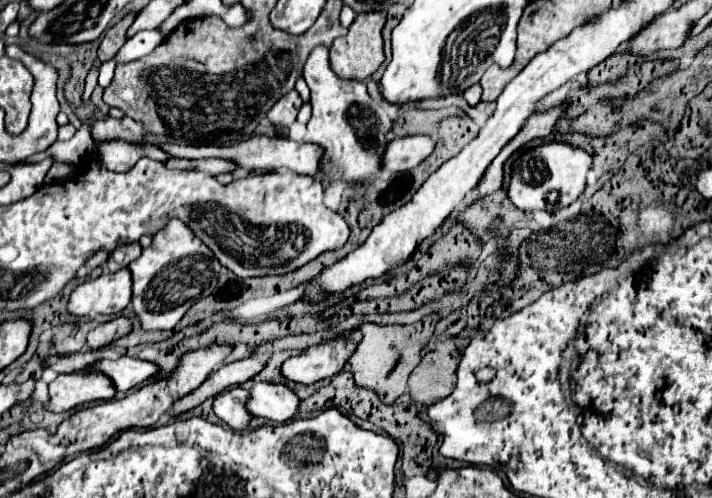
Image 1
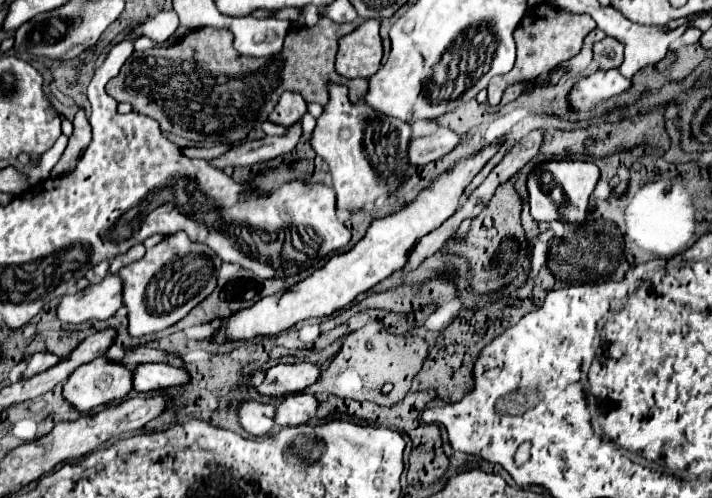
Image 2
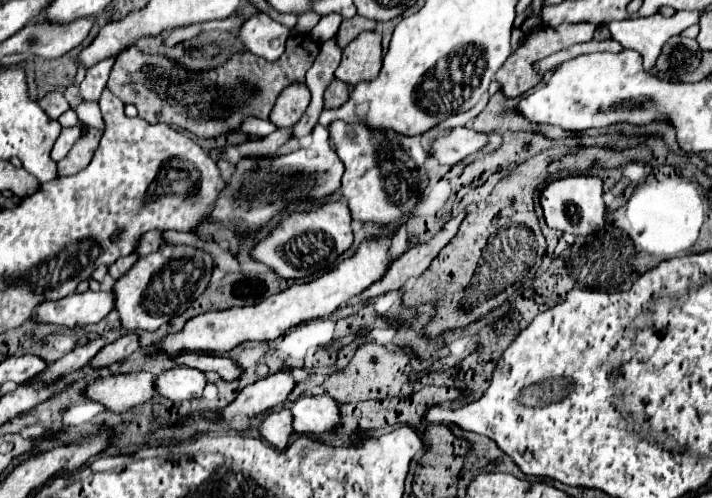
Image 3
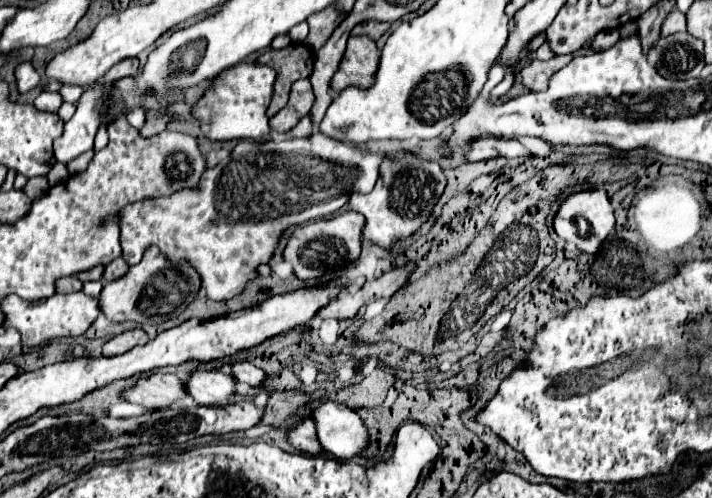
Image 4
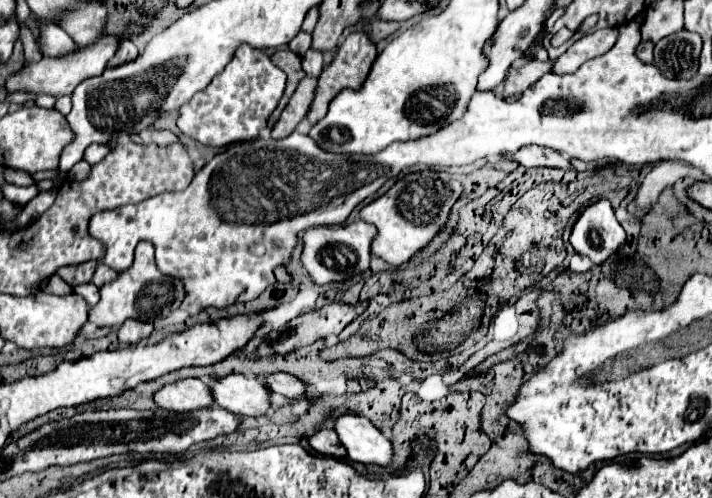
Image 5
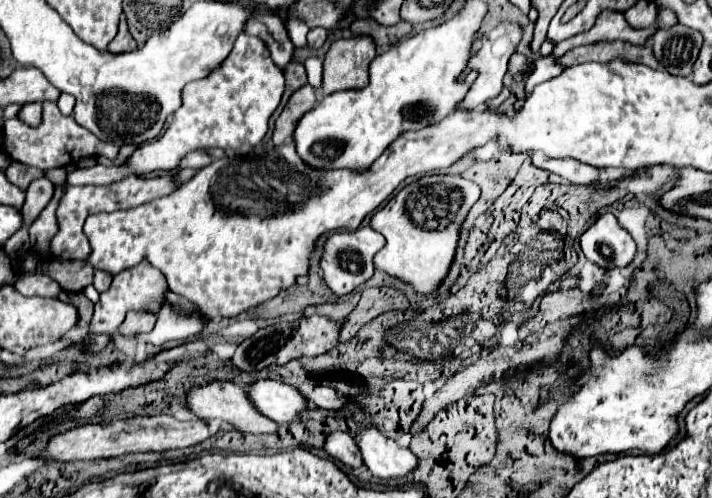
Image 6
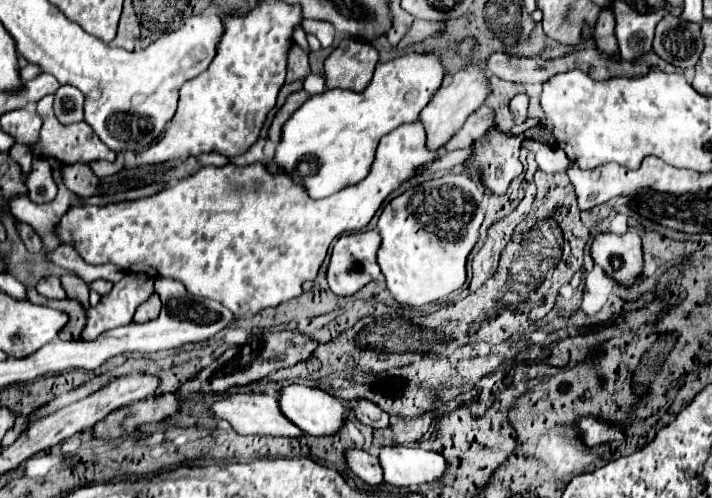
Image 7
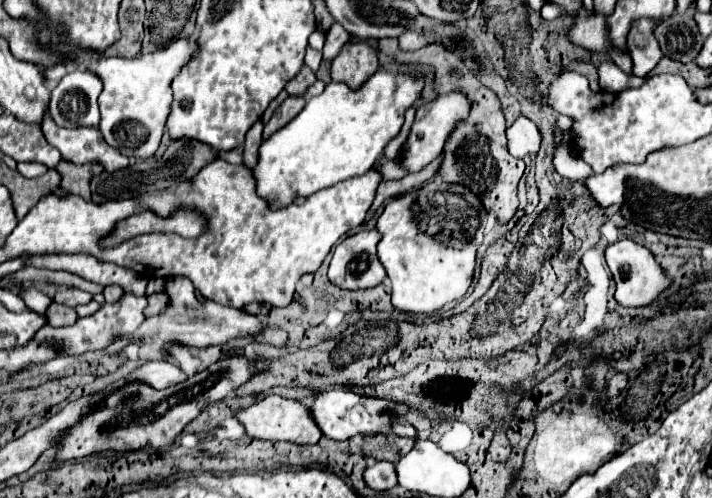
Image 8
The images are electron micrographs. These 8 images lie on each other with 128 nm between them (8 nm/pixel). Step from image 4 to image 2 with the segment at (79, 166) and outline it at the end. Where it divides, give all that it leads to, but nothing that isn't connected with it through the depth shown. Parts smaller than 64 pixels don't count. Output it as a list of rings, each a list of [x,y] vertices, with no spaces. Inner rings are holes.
[[[78,110],[76,118],[72,122],[74,122],[74,132],[72,132],[72,136],[68,140],[68,146],[66,146],[60,162],[52,168],[52,172],[50,172],[52,176],[64,176],[70,170],[74,170],[76,160],[84,154],[86,146],[90,144],[90,138],[92,138],[90,122],[88,122],[84,110]]]

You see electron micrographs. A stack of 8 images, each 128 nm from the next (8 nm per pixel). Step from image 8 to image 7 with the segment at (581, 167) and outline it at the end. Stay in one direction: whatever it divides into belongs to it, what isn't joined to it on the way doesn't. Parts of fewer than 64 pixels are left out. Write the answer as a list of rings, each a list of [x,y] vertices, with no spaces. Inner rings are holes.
[[[516,96],[512,102],[510,102],[510,110],[516,114],[516,124],[524,124],[526,118],[528,118],[528,105],[529,105],[529,96]],[[526,138],[522,142],[522,148],[528,150],[530,154],[534,154],[540,168],[547,173],[562,174],[562,172],[566,172],[566,166],[572,164],[563,150],[540,144],[530,138]]]

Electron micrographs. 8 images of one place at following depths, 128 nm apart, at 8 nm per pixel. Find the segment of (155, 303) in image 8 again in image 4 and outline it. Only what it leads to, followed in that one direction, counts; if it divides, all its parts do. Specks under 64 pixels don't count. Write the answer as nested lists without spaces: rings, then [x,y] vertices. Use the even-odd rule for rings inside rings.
[[[134,328],[134,330],[126,330],[118,336],[114,336],[112,340],[108,340],[102,348],[104,356],[114,356],[114,354],[122,354],[134,346],[138,346],[138,342],[148,342],[148,334],[142,328]]]

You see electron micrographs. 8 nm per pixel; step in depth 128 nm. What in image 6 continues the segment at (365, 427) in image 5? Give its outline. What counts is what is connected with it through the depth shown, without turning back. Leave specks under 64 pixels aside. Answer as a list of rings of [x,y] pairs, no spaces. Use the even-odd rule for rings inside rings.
[[[362,430],[354,436],[366,468],[376,478],[404,478],[418,468],[418,458],[408,448],[398,446],[394,440],[384,438],[378,430]]]

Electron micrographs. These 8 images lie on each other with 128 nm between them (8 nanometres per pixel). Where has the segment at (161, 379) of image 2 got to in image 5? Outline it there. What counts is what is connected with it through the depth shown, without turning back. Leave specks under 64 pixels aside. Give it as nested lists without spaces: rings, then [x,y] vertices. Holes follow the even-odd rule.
[[[230,374],[212,386],[216,406],[244,416],[264,416],[272,408],[272,390],[258,376]]]

